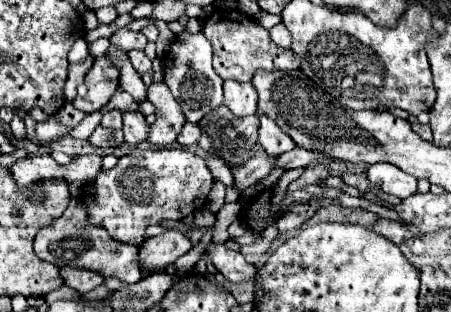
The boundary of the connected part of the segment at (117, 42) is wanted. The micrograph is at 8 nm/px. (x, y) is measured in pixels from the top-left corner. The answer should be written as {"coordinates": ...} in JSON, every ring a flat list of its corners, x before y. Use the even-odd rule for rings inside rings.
{"coordinates":[[114,28,114,36,110,36,110,44,114,44,114,46,118,46,120,50,124,50,124,52,130,52,130,50,134,50,134,48,140,48,140,50,144,50,144,46,146,46,146,38,140,34,140,32,134,32,134,30,130,30,130,28]]}

